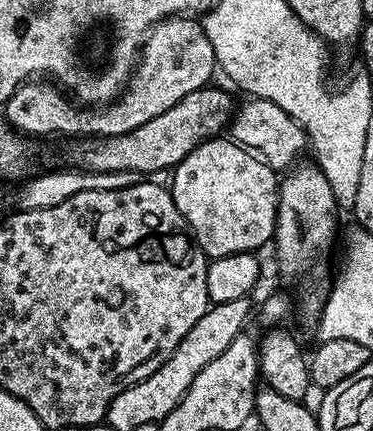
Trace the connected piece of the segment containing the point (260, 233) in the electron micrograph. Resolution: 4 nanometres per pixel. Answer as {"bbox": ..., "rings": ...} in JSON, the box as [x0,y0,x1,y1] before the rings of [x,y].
{"bbox":[171,139,278,259],"rings":[[[214,139],[204,141],[187,159],[178,163],[172,170],[173,185],[171,192],[175,207],[189,224],[189,232],[204,251],[206,258],[212,259],[236,253],[252,253],[260,250],[260,245],[268,246],[273,240],[277,226],[277,190],[278,174],[257,156],[256,152],[245,149],[232,139]]]}

